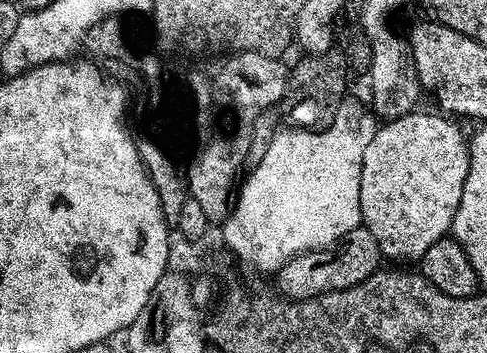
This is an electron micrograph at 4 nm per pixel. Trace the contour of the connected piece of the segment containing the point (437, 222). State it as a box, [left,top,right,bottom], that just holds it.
[360,112,471,260]

